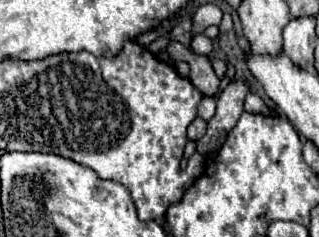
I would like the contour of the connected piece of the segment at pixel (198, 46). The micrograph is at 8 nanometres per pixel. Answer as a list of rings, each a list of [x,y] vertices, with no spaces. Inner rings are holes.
[[[198,34],[192,38],[192,44],[190,44],[190,50],[194,54],[204,54],[208,56],[212,52],[212,40],[206,36],[206,34]]]

